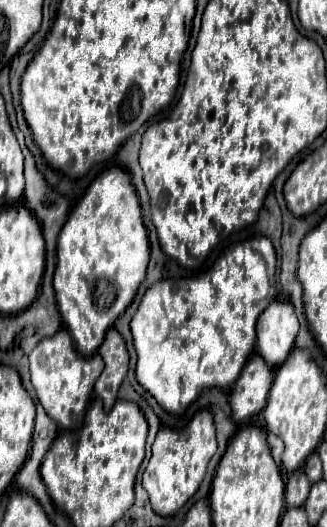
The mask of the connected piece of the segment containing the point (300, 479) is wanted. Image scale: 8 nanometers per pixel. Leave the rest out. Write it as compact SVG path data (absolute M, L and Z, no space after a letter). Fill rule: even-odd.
M303 468L295 470L285 484L285 504L287 506L303 506L303 502L307 500L309 488L311 488L311 482L307 480Z

